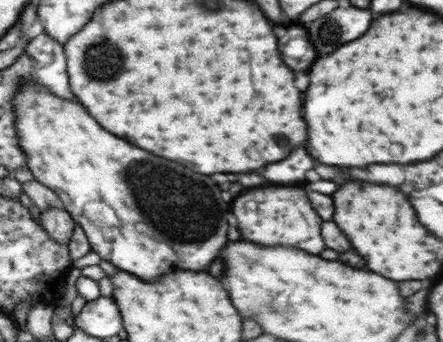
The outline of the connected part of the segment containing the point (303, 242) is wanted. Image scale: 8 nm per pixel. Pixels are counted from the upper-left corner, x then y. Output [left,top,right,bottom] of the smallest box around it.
[231,187,323,255]

